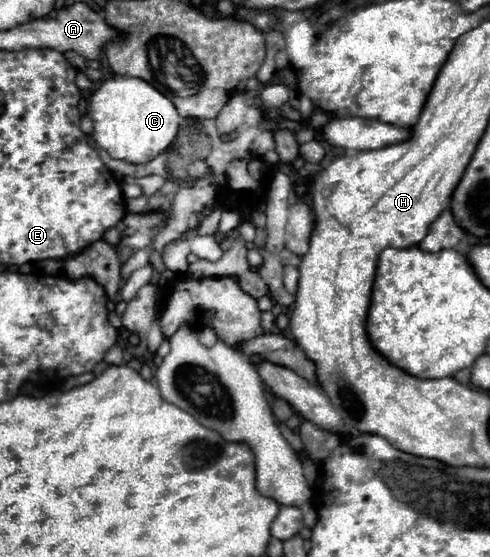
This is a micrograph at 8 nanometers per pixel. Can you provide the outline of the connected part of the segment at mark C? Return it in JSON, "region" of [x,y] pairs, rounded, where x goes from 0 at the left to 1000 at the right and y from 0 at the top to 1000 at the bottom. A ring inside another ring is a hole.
{"region":[[[267,136],[214,144],[186,172],[178,205],[190,215],[190,248],[198,262],[214,266],[227,284],[267,294],[296,294],[337,273],[361,248],[369,226],[369,208],[353,183],[296,144]]]}

